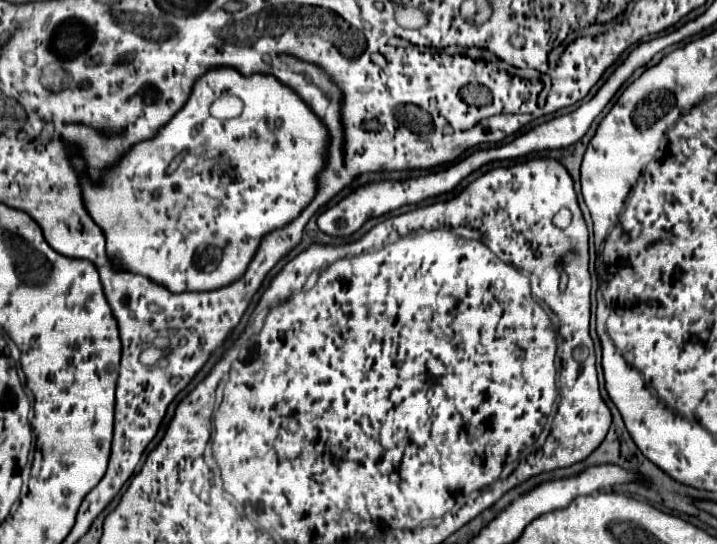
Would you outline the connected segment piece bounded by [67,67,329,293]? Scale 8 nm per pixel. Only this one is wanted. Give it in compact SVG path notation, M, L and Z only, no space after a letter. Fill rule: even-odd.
M221 67L221 69L209 71L207 75L203 75L203 79L199 79L199 83L195 83L193 93L191 93L189 101L185 103L185 107L171 119L171 123L167 123L159 131L159 135L155 139L151 139L147 143L139 143L139 147L133 147L129 151L129 155L117 167L103 173L99 187L95 187L89 181L89 177L83 173L83 159L73 149L67 149L67 151L71 155L73 167L77 169L79 177L81 177L81 183L83 183L85 207L87 207L89 215L95 219L95 223L103 229L103 233L107 237L107 253L113 259L113 263L119 265L121 269L131 271L131 273L145 275L145 277L153 279L155 283L161 283L161 285L169 287L169 291L173 291L173 293L183 293L183 291L211 291L215 287L223 287L223 283L233 283L235 279L239 279L239 275L243 275L243 271L247 267L247 261L251 261L251 255L255 253L255 247L259 247L259 239L267 231L273 231L273 229L279 229L279 227L287 225L315 197L315 179L317 179L317 173L325 167L327 143L329 143L327 129L323 127L323 123L319 123L319 117L313 111L307 111L307 105L303 105L303 101L297 95L291 95L291 91L287 91L287 87L283 87L273 75L241 77L235 69ZM223 93L237 95L245 103L243 113L239 117L229 119L229 121L219 121L219 119L211 117L209 107ZM221 157L227 159L227 171L215 171L215 165L223 163Z

